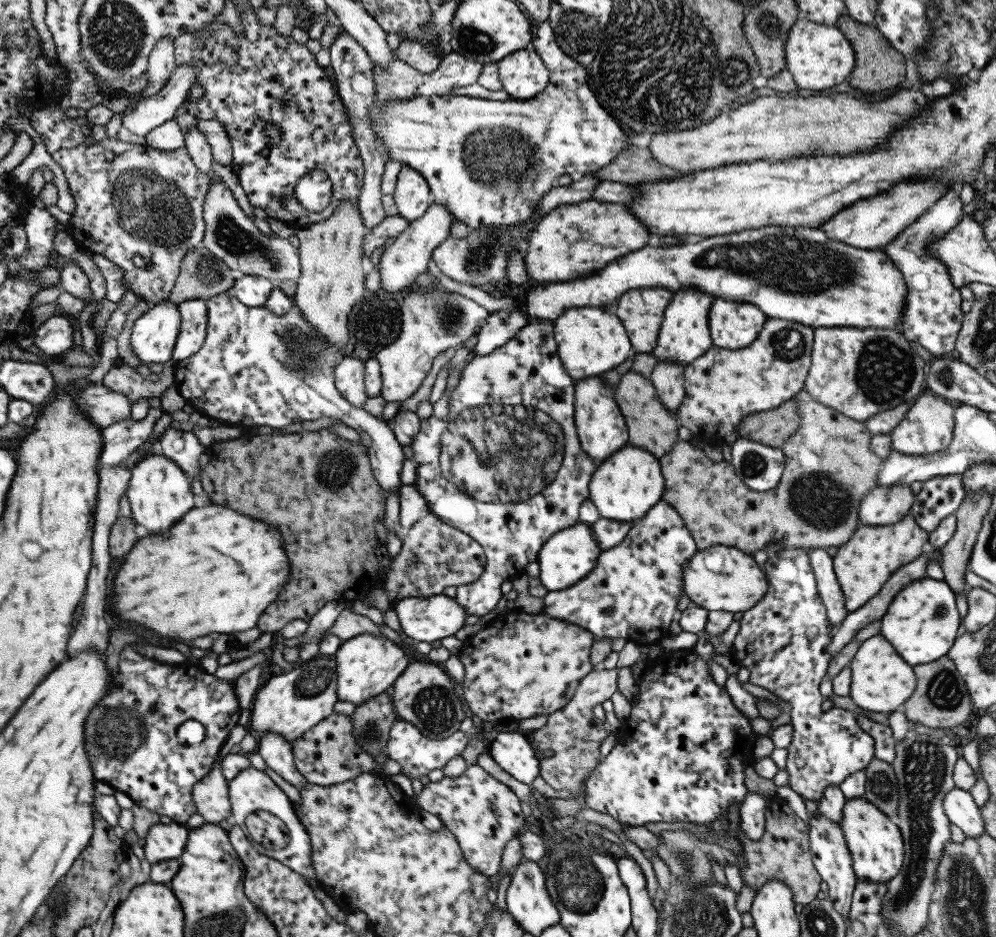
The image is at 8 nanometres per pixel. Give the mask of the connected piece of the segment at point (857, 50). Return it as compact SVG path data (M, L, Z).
M843 14L839 15L834 25L844 34L854 52L854 65L850 72L851 79L848 82L850 86L859 88L859 90L877 92L883 88L891 88L899 82L904 85L906 80L904 56L889 46L873 24L866 25Z

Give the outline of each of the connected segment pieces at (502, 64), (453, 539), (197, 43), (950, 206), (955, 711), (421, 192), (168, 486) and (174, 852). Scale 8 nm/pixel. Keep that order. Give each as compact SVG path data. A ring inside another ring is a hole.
M530 47L516 50L495 63L498 66L499 82L509 98L531 98L548 83L547 69Z
M432 512L422 516L401 538L397 556L384 578L387 600L393 606L402 598L441 594L445 586L466 585L478 579L485 566L483 549L468 534L441 522Z
M235 9L234 12L243 26L241 33L233 33L223 20L215 19L203 28L181 33L173 40L174 66L194 66L194 82L200 84L204 90L202 96L195 101L189 100L187 94L182 102L187 114L197 120L217 119L223 125L232 146L229 164L231 172L237 176L249 205L257 206L267 217L291 224L296 229L327 220L341 202L351 202L353 206L357 206L364 166L352 137L348 112L338 95L335 81L323 73L323 69L315 63L314 54L305 45L295 43L289 35L279 35L273 25L261 25L255 18L253 9L245 9L243 12ZM203 30L212 33L209 37L203 37L200 35ZM265 125L278 126L280 141L277 144L267 144L264 140L262 128ZM314 170L322 170L332 184L329 204L327 208L323 208L323 212L317 214L307 212L303 206L297 204L294 197L297 180Z
M949 190L882 250L899 270L906 287L904 313L900 316L900 324L893 330L901 334L905 341L917 342L934 357L949 356L954 350L960 322L965 314L959 307L962 301L959 288L951 285L947 269L941 265L941 261L927 254L927 244L943 238L953 226L959 224L961 218L967 216L967 212L959 200L957 190Z
M946 655L927 664L912 666L911 670L917 684L913 694L905 700L905 704L900 709L908 722L935 729L951 729L967 720L974 707L955 665Z
M405 165L396 174L392 195L398 215L407 222L421 218L433 200L426 180L416 170Z
M152 454L139 459L130 470L125 494L130 504L131 518L145 527L149 534L167 530L178 518L193 508L193 494L186 474L165 455Z
M176 823L155 824L146 832L142 846L144 858L150 865L178 859L186 845L188 828Z

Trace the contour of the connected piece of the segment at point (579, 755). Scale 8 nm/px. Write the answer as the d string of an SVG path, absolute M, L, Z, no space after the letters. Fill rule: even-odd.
M591 669L579 680L571 700L561 710L555 710L547 715L545 725L533 732L530 746L543 754L543 758L539 760L538 775L547 786L551 786L553 790L567 789L569 798L575 798L579 793L581 778L599 764L601 759L599 746L607 735L603 722L593 716L592 708L595 704L609 700L615 691L617 691L615 669Z

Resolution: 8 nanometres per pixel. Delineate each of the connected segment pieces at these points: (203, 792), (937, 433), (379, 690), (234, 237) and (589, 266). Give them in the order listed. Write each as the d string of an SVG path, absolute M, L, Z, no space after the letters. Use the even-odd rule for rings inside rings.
M220 763L216 764L201 780L191 788L191 800L197 814L204 823L216 823L231 820L231 807L227 794L227 780L220 771Z
M922 392L917 397L904 417L890 430L891 450L898 453L919 456L933 455L935 452L946 449L952 439L953 415L955 404L945 400L945 398L931 392Z
M368 632L344 640L336 650L334 659L337 673L336 698L353 706L365 704L369 698L388 692L395 679L411 661L393 640Z
M211 177L203 200L202 220L204 234L200 246L220 258L231 271L239 270L243 275L263 277L273 284L281 280L296 281L299 278L298 248L294 248L285 238L276 235L265 236L259 232L218 177Z
M587 199L571 205L561 205L539 219L523 243L523 268L528 278L553 283L573 280L601 270L607 262L639 250L649 240L647 228L621 203L595 202ZM587 230L587 240L585 240Z

